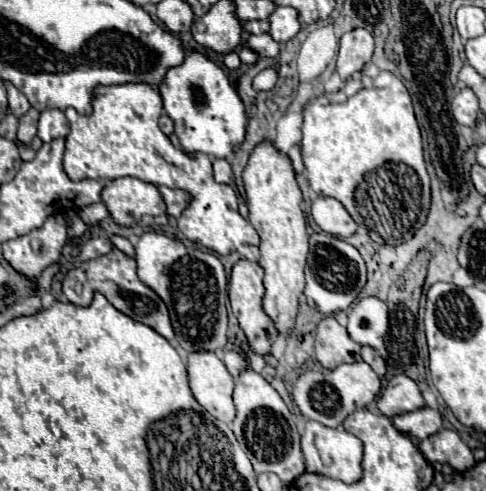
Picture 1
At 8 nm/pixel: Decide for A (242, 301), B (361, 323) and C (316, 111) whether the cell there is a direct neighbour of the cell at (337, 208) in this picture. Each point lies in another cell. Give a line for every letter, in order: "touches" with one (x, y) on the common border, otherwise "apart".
A: apart
B: apart
C: touches (342, 205)

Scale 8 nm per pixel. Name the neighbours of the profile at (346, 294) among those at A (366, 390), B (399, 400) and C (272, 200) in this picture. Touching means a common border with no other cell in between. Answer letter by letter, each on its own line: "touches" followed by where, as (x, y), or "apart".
A: apart
B: apart
C: touches (308, 248)

